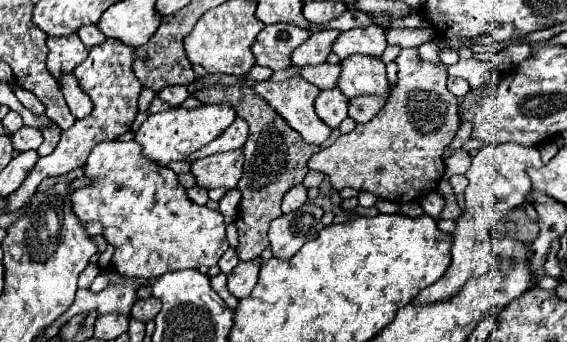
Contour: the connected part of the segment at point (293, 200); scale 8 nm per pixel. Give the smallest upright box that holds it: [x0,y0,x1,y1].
[282,188,307,213]

